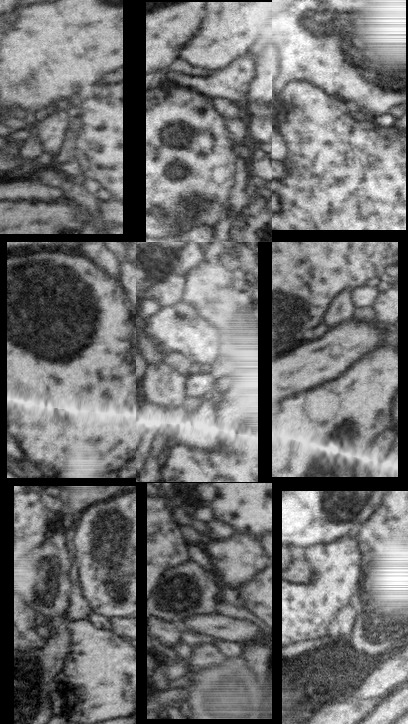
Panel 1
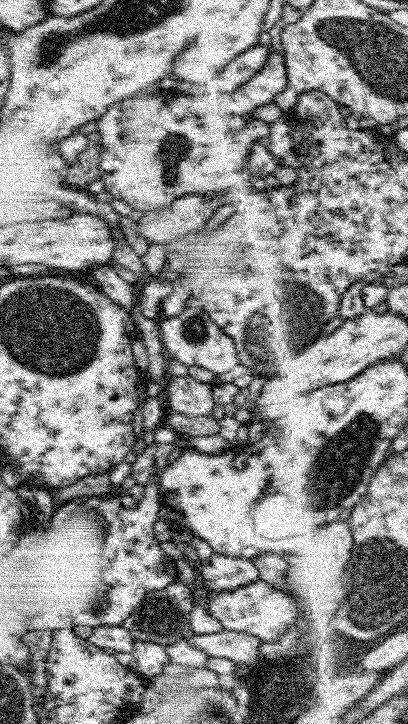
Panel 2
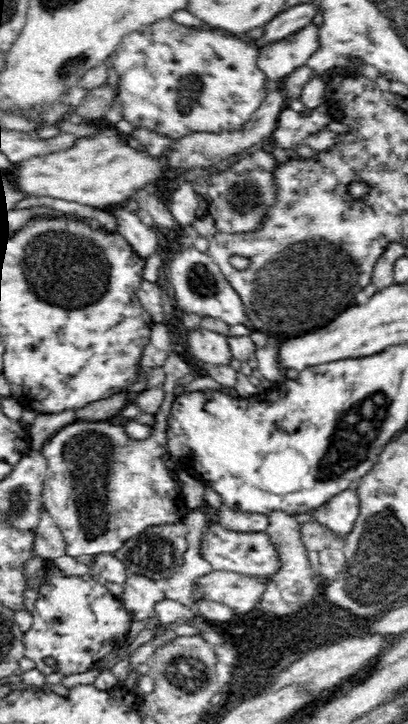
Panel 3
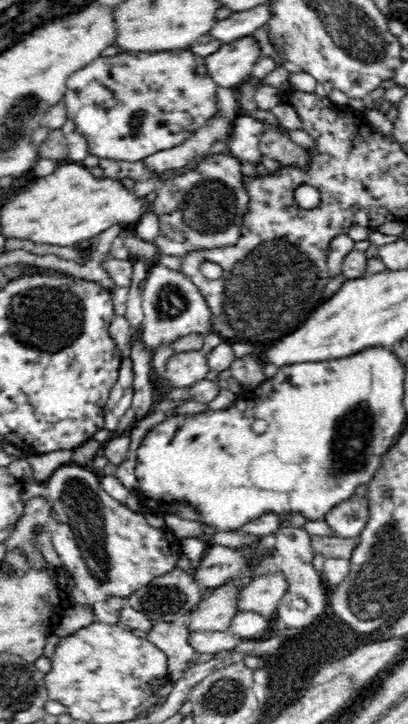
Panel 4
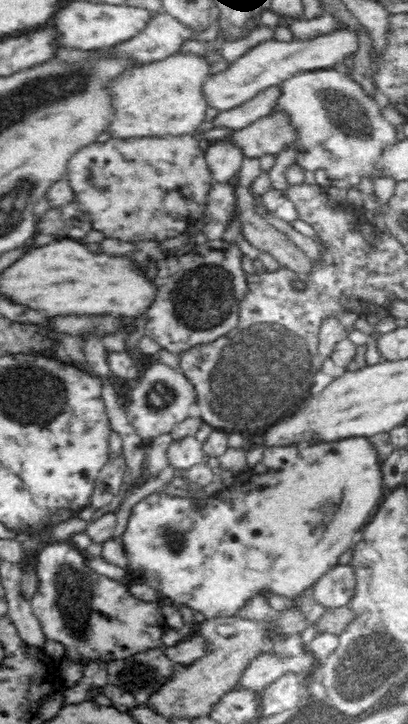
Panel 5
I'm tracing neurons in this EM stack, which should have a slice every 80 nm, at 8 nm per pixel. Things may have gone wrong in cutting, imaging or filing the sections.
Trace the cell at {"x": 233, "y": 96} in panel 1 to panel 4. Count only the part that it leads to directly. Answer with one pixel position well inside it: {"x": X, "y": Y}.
{"x": 238, "y": 26}

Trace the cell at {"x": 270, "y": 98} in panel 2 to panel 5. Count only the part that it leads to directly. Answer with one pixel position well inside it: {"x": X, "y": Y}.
{"x": 224, "y": 163}

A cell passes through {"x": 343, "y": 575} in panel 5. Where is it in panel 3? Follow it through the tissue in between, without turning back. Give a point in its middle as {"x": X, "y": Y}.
{"x": 340, "y": 513}

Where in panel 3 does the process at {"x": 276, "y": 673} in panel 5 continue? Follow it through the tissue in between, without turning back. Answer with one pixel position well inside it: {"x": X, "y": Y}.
{"x": 243, "y": 592}

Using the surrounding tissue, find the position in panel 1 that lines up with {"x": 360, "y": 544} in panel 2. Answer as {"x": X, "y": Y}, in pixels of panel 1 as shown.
{"x": 370, "y": 560}

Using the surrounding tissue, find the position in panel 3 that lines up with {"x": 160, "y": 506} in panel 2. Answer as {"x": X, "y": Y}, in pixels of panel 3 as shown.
{"x": 176, "y": 439}

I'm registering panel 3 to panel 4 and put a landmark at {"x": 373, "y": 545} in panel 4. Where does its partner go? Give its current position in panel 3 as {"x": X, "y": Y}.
{"x": 368, "y": 533}

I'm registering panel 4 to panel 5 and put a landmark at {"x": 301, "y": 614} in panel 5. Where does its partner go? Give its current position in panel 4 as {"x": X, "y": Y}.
{"x": 318, "y": 532}

